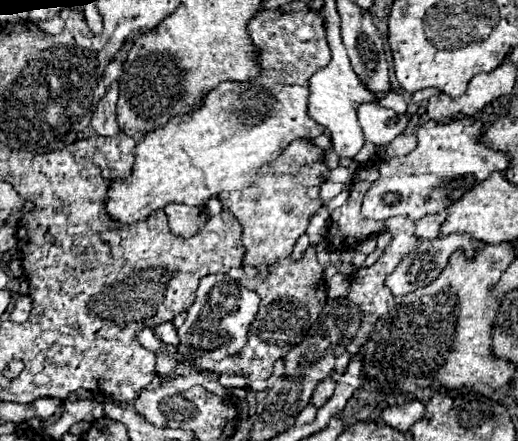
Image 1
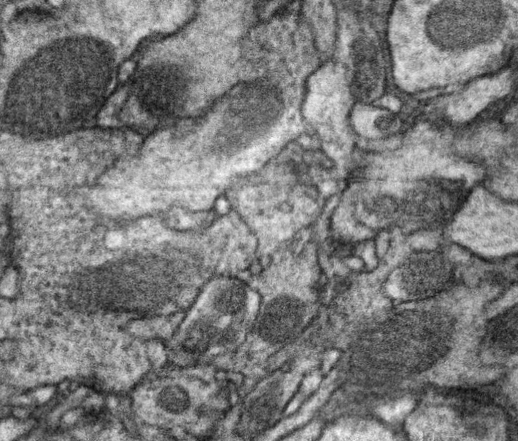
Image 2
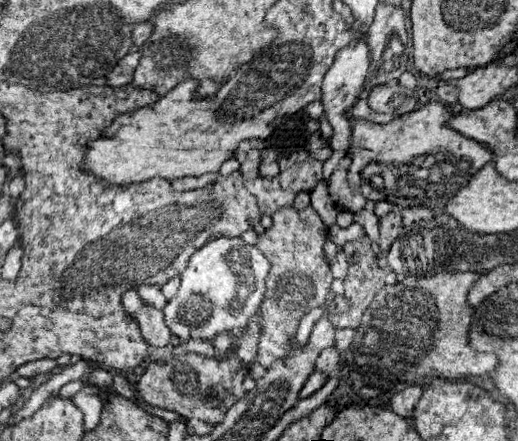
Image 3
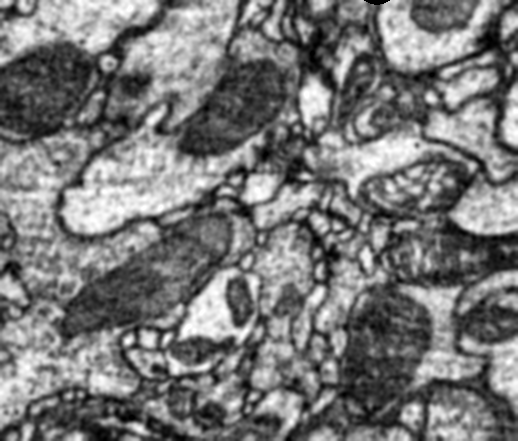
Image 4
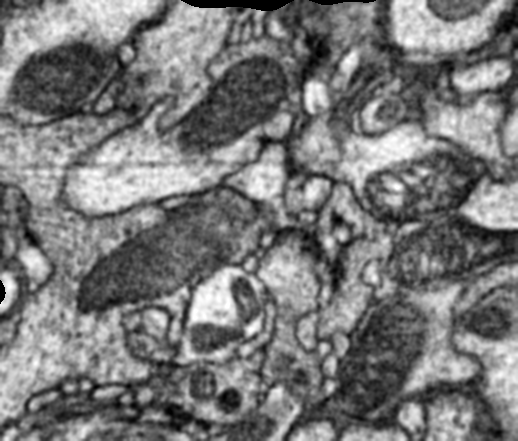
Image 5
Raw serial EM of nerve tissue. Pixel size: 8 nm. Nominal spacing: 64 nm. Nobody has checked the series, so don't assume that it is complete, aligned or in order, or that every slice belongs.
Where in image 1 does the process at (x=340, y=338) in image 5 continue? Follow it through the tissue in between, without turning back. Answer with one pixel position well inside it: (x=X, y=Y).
(x=342, y=363)

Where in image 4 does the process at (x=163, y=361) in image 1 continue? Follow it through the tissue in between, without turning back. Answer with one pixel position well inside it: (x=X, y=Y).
(x=151, y=363)

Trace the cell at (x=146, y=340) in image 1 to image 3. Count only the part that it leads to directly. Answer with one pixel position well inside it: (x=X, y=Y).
(x=131, y=300)

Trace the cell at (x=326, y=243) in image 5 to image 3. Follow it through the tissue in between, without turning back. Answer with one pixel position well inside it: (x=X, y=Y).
(x=323, y=205)

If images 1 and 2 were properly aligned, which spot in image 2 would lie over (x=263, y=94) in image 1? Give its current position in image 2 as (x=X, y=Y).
(x=267, y=94)

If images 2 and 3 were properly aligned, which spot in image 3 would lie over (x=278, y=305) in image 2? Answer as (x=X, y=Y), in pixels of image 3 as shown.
(x=290, y=275)

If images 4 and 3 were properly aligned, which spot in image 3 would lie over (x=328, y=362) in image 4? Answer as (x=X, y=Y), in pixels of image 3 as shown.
(x=330, y=348)

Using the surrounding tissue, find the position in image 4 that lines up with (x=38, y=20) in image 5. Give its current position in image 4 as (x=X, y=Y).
(x=5, y=31)

